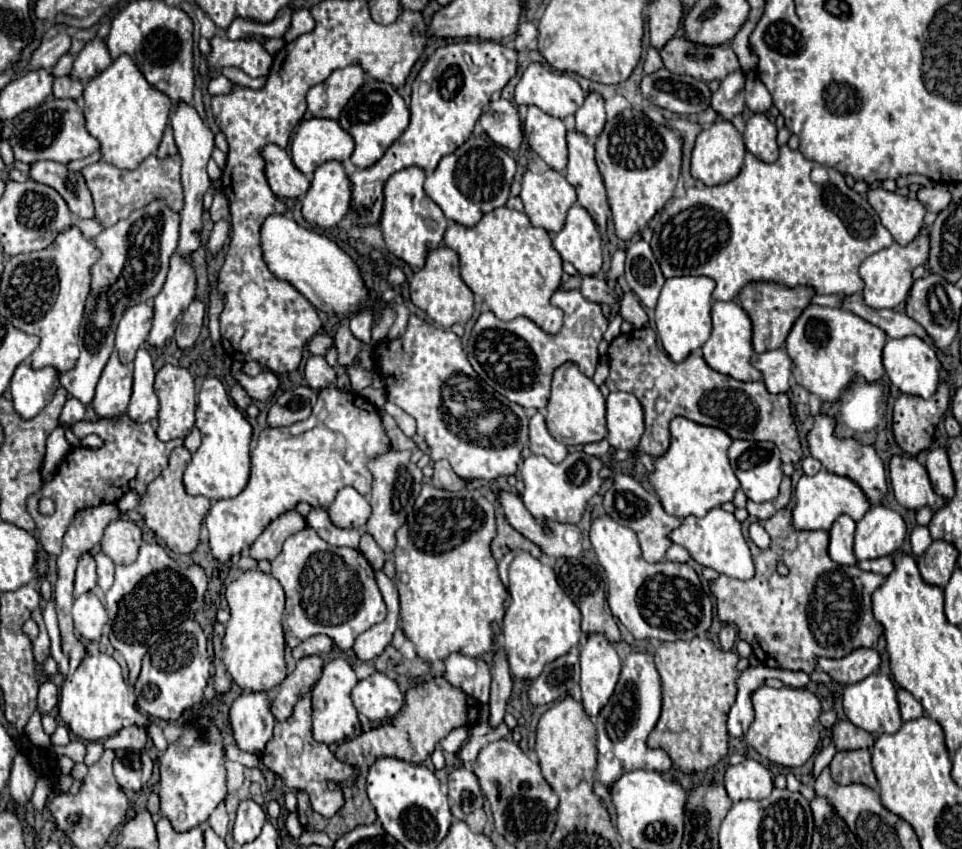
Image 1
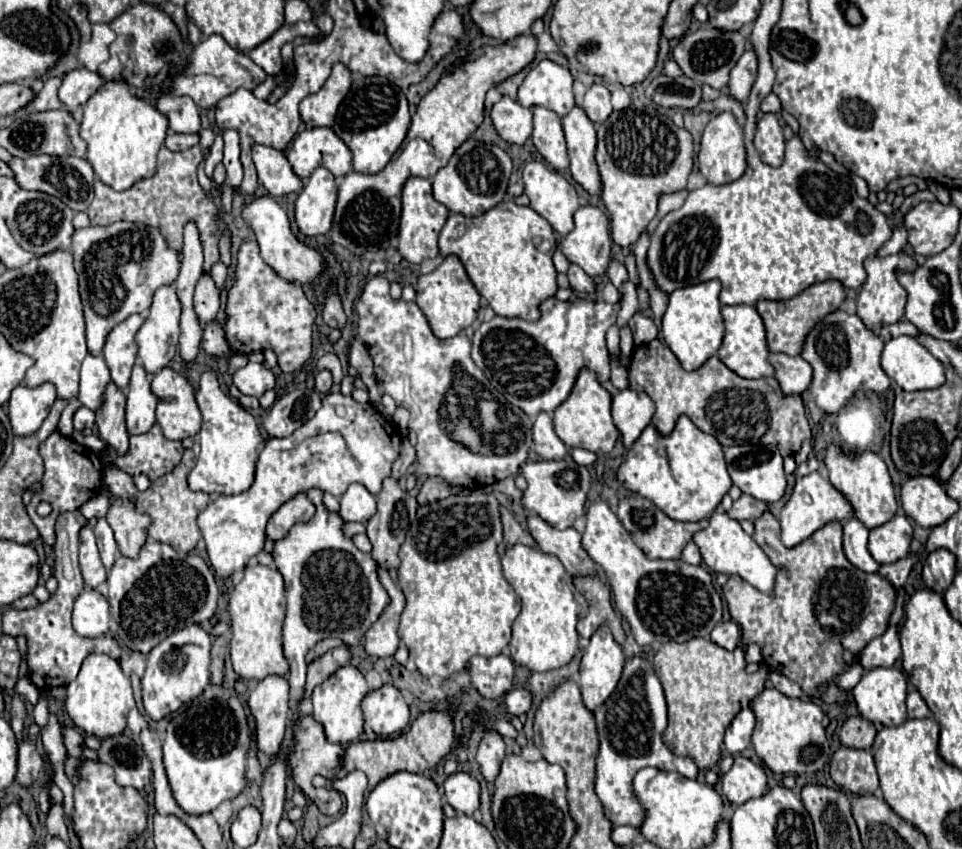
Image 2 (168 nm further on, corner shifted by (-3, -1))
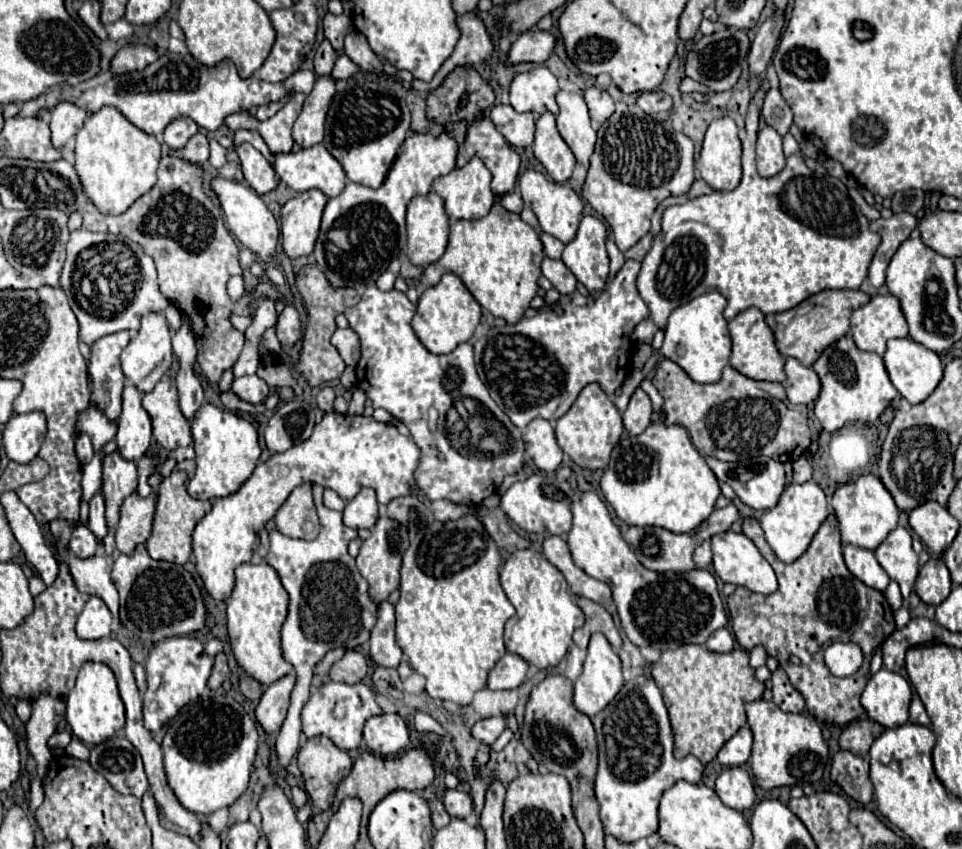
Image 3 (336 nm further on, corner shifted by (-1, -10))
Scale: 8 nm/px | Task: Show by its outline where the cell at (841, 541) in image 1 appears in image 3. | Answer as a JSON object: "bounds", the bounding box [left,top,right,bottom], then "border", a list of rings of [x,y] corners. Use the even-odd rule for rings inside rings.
{"bounds":[844,545,890,591],"border":[[[846,545],[844,547],[844,561],[846,561],[846,567],[850,569],[850,573],[856,579],[860,579],[864,585],[868,585],[876,591],[886,591],[890,577],[880,567],[880,563],[876,561],[872,551],[860,549],[854,545]]]}

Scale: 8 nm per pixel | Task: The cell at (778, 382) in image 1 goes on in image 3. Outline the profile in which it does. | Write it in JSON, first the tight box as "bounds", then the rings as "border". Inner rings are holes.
{"bounds":[786,359,820,403],"border":[[[786,359],[786,395],[790,403],[812,403],[820,395],[820,377],[812,367],[802,365],[798,359]]]}

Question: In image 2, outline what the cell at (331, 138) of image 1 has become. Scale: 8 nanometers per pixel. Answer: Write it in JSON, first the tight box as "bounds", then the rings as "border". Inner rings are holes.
{"bounds":[286,128,352,180],"border":[[[332,128],[302,130],[286,152],[286,158],[302,180],[318,166],[328,168],[334,176],[342,176],[352,168],[350,148],[334,134]]]}

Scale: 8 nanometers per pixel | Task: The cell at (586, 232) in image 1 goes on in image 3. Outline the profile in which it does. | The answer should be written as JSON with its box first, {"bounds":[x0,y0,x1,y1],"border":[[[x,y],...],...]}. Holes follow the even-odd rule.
{"bounds":[562,217,610,293],"border":[[[584,217],[574,241],[570,241],[562,253],[564,265],[590,293],[606,287],[610,259],[604,241],[606,225],[596,217]]]}

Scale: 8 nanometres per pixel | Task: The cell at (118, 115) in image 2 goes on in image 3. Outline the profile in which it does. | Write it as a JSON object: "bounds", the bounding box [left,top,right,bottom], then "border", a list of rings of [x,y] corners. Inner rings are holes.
{"bounds":[74,107,162,215],"border":[[[102,107],[98,113],[88,117],[84,127],[76,133],[76,163],[74,163],[74,167],[76,167],[76,173],[80,175],[82,191],[84,191],[86,199],[92,201],[98,207],[98,211],[104,215],[124,213],[140,195],[148,193],[154,187],[160,157],[162,157],[160,141],[152,135],[146,135],[132,123],[128,123],[128,119],[124,119],[124,115],[120,115],[120,111],[116,111],[114,107]]]}

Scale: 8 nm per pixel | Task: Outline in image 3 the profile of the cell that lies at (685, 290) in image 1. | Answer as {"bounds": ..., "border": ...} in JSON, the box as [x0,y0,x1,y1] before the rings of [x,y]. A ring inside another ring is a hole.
{"bounds":[660,291,732,383],"border":[[[710,291],[678,307],[668,319],[666,337],[660,353],[666,359],[678,363],[696,383],[718,383],[722,377],[722,369],[730,361],[732,341],[728,333],[728,323],[722,317],[724,307],[726,299],[718,291]]]}

